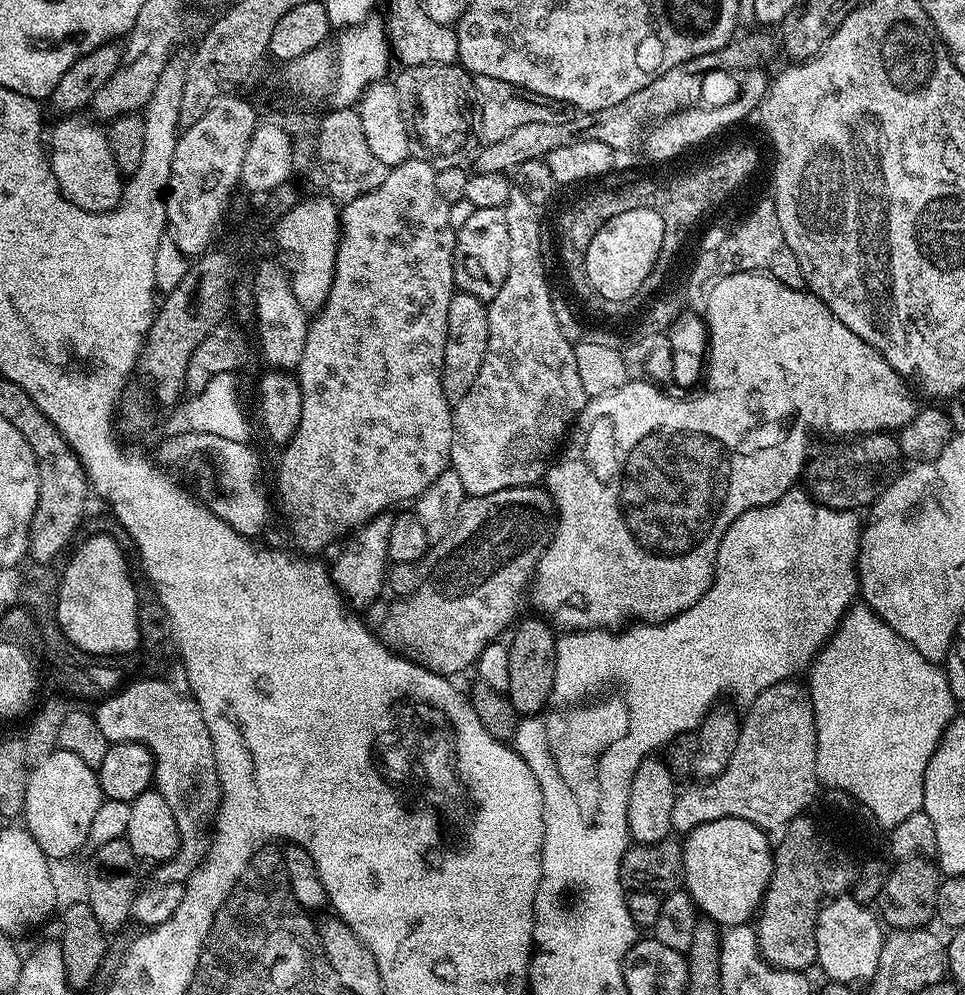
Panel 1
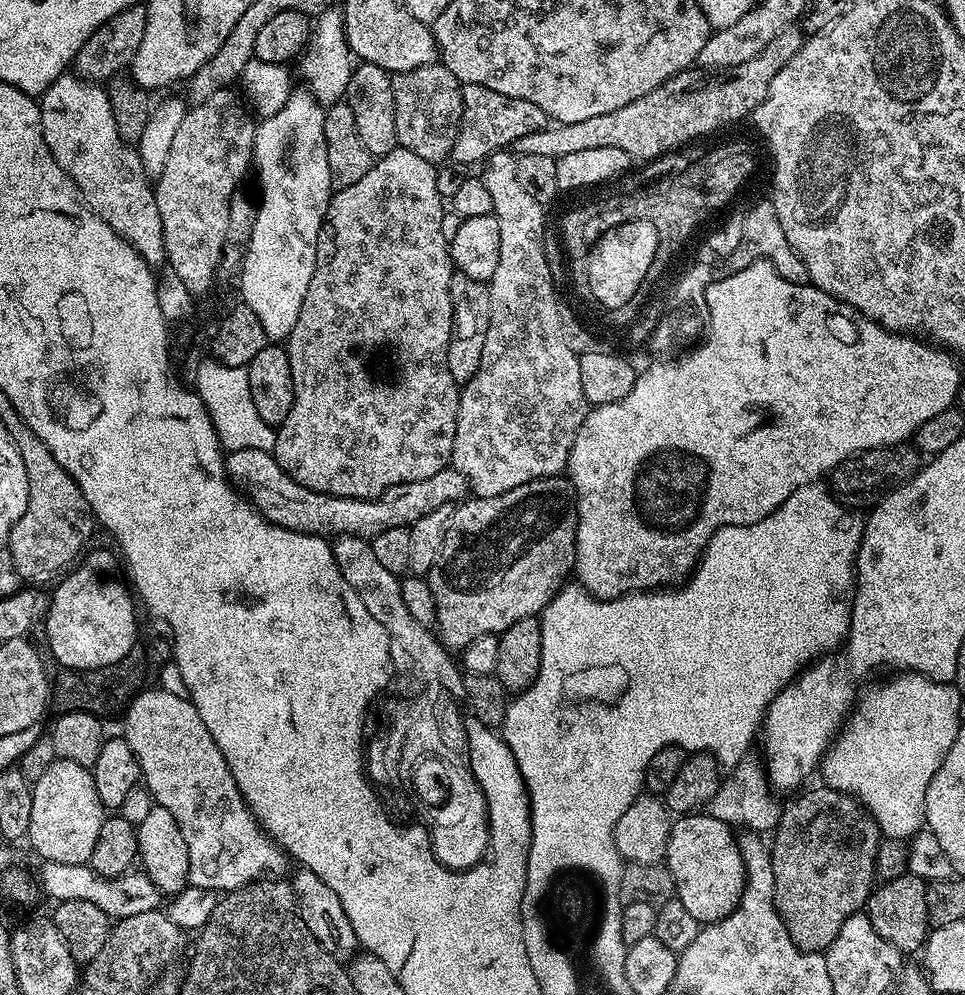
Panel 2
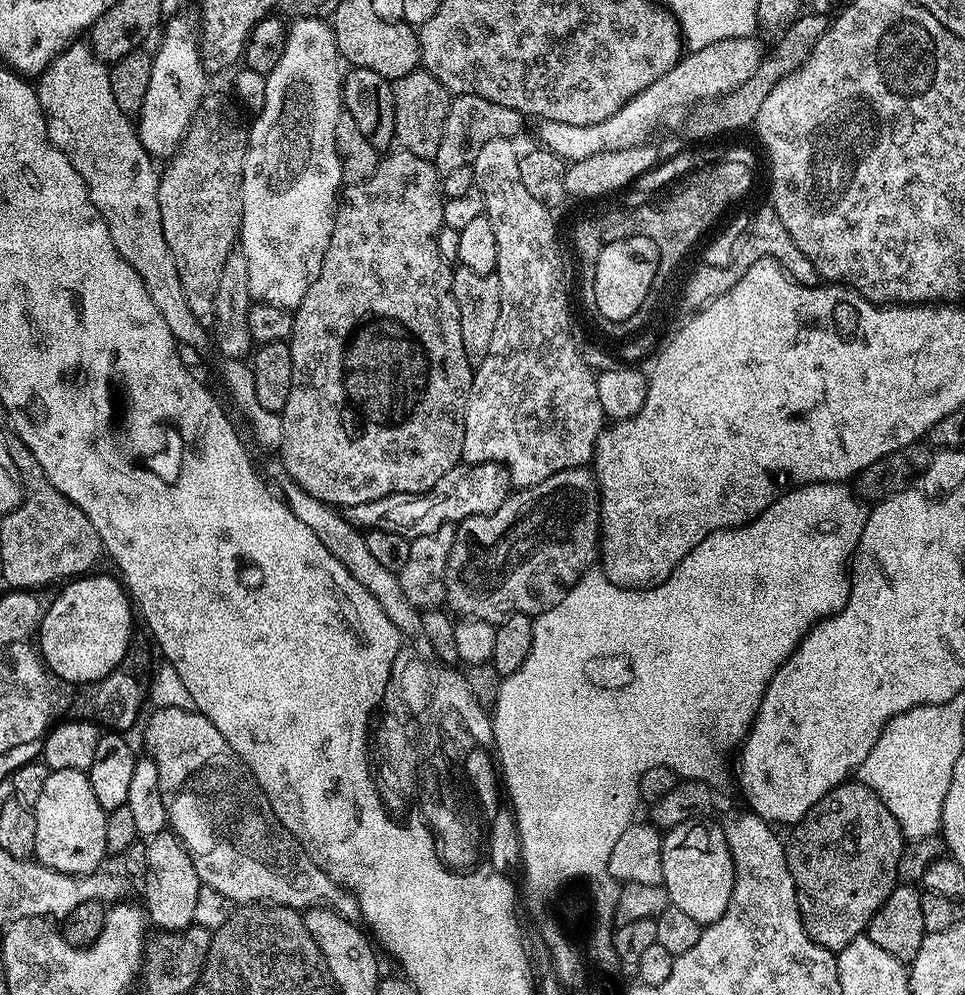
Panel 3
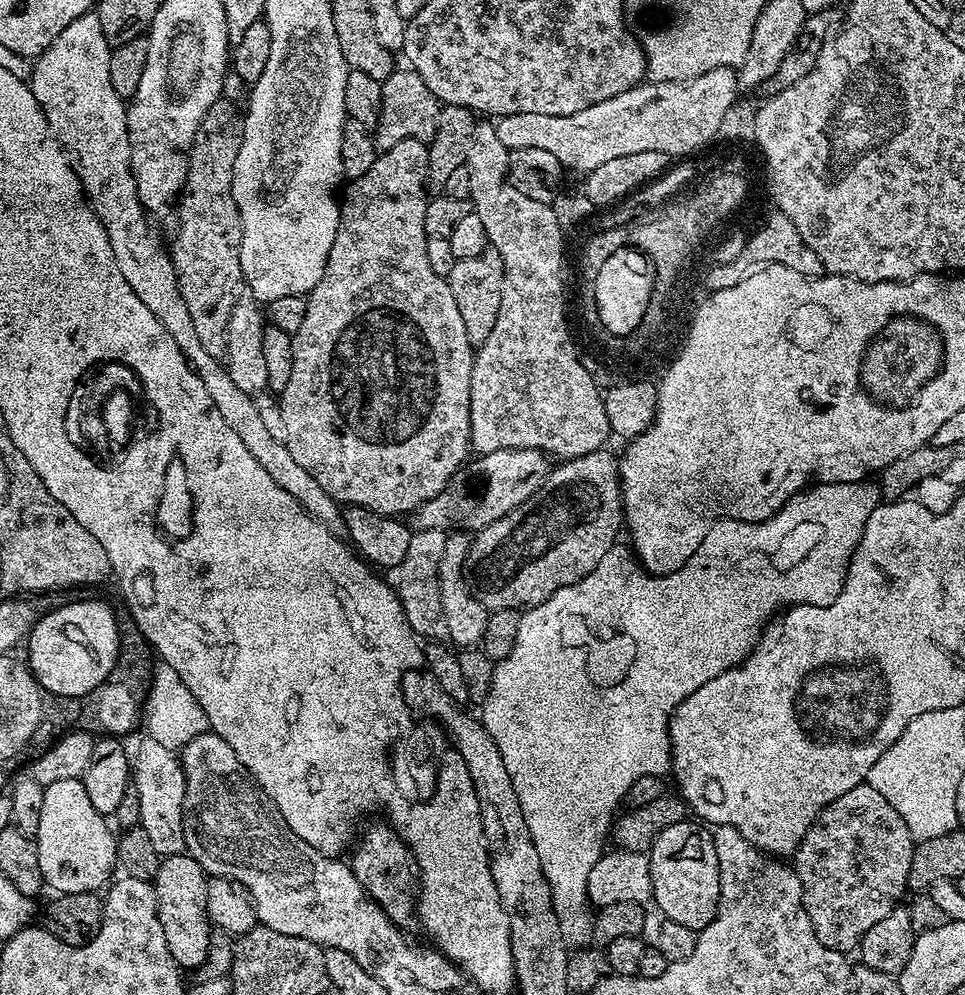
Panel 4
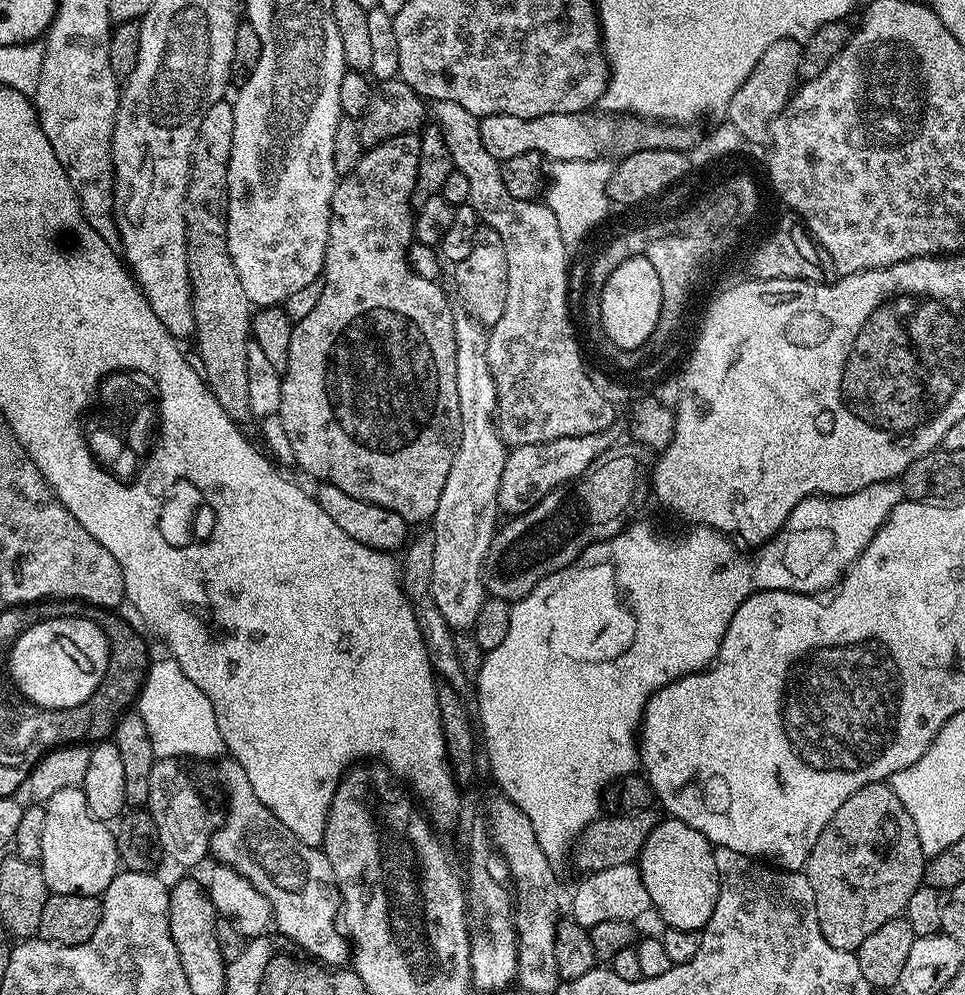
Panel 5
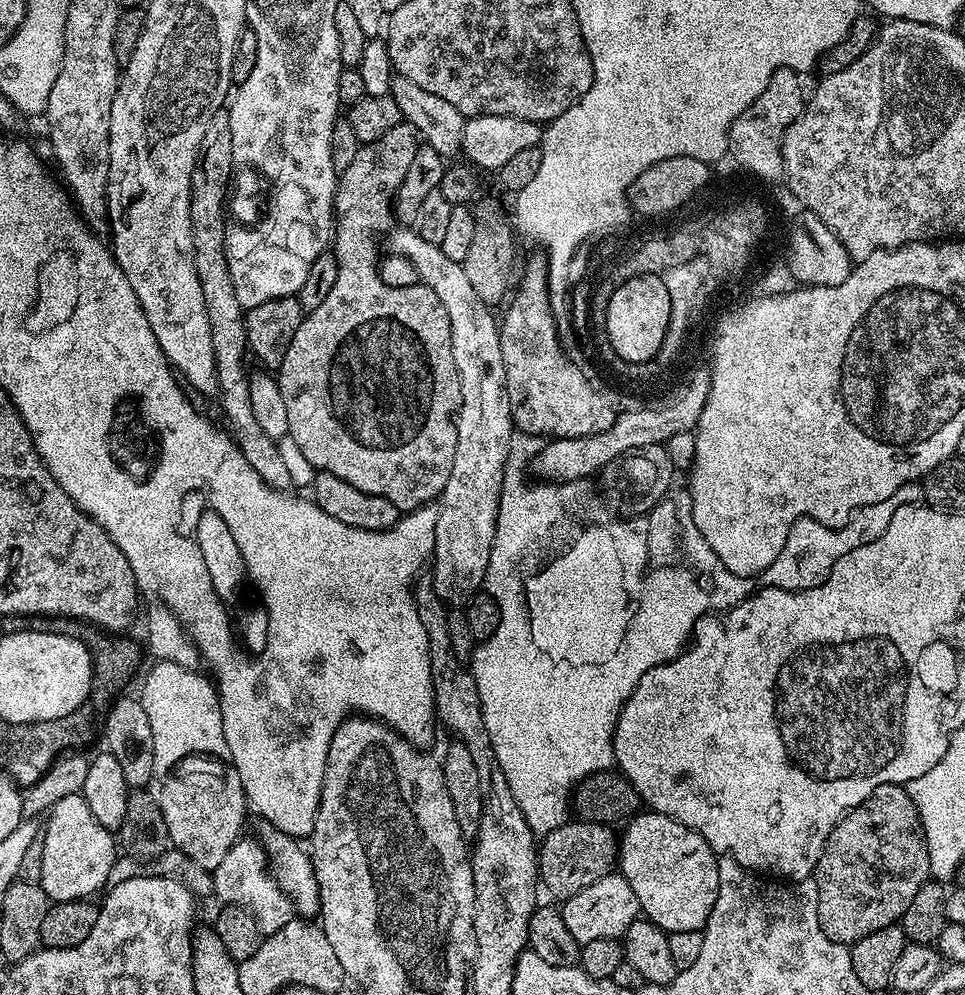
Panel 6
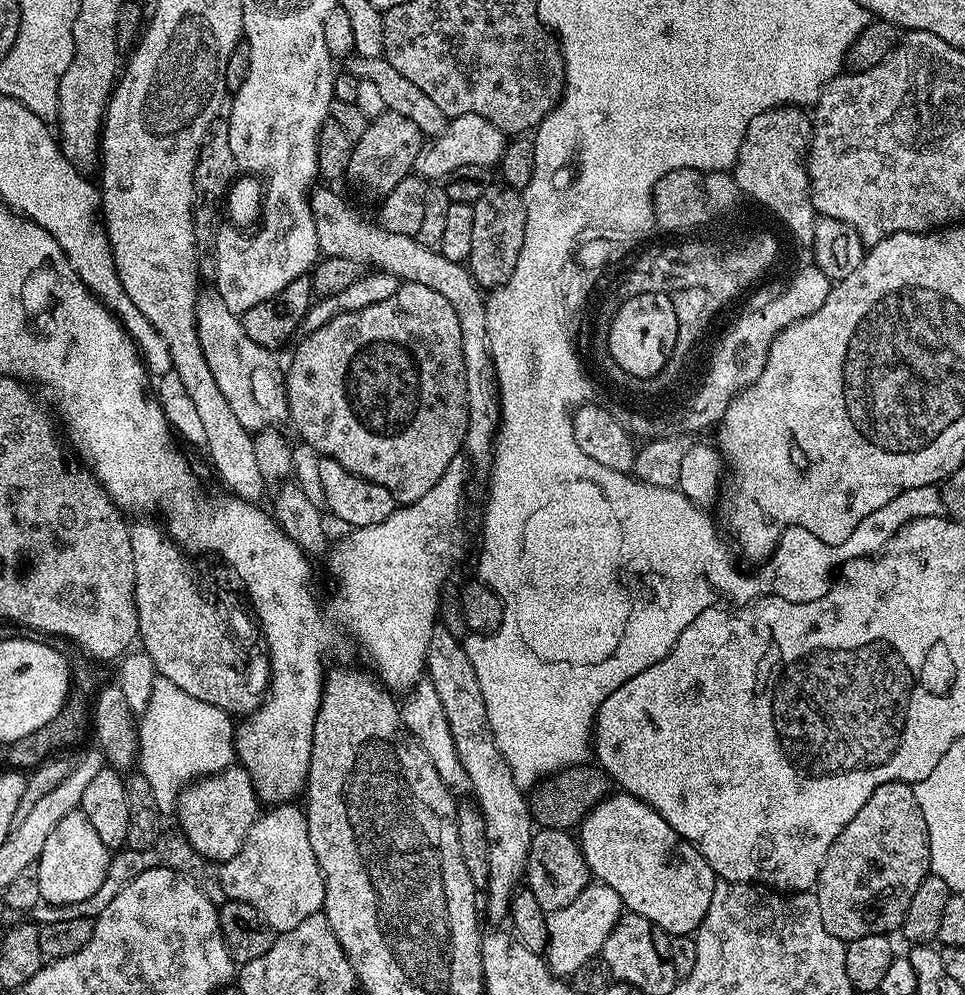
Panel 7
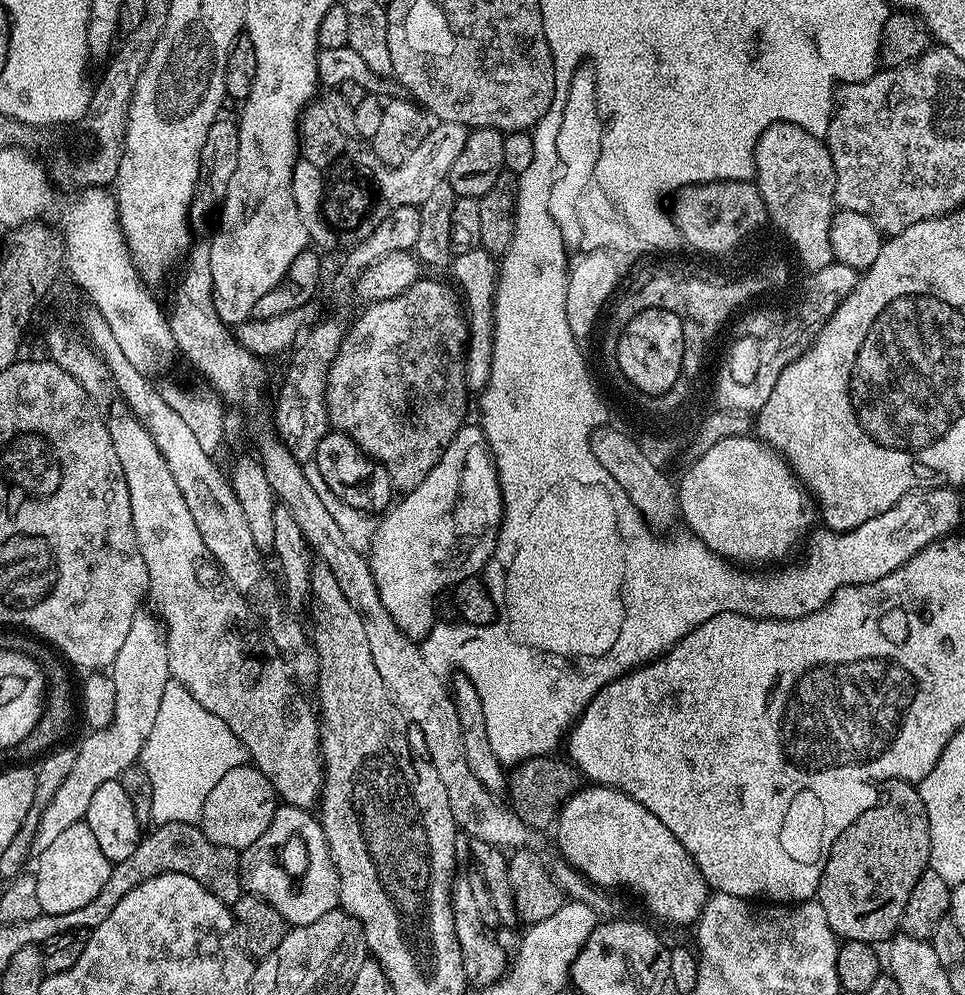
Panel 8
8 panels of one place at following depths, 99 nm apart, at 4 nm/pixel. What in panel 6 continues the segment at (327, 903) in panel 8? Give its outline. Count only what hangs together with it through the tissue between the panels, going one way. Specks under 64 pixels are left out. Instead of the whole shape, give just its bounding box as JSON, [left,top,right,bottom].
[210,839,294,936]

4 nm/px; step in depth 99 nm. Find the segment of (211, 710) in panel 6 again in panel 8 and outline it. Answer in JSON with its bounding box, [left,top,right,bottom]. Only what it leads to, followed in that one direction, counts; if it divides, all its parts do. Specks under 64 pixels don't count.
[139,682,246,825]

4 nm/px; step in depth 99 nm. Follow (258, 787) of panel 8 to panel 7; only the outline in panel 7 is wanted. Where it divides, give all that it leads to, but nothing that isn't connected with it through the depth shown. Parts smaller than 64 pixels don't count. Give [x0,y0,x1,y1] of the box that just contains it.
[174,764,260,862]

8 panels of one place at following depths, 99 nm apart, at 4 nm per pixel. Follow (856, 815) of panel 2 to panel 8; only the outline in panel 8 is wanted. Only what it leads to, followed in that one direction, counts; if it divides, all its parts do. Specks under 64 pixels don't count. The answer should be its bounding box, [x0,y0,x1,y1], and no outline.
[815,780,930,945]

